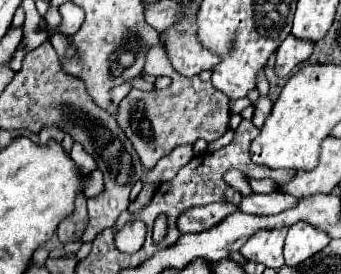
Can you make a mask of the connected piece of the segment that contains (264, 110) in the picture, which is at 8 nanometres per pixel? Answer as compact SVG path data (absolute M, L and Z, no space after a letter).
M259 98L259 100L255 102L255 116L253 116L253 124L261 128L261 126L265 124L267 116L271 114L271 108L273 108L273 102L271 102L269 98Z

